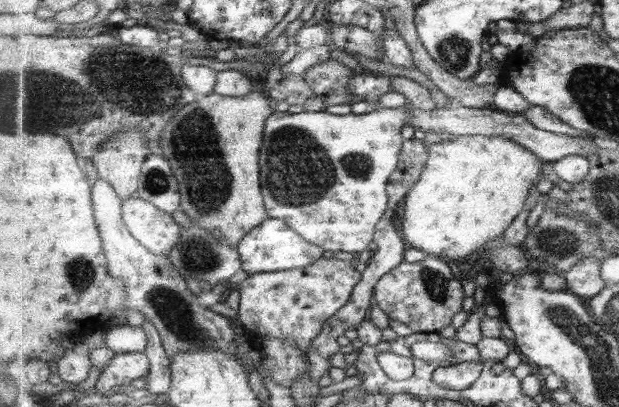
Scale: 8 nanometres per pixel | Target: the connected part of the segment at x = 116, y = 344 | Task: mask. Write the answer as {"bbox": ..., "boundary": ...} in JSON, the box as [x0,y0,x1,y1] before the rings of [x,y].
{"bbox":[104,324,148,353],"boundary":[[[124,324],[105,332],[104,346],[114,349],[116,353],[142,353],[148,345],[148,337],[143,327],[130,327]]]}

